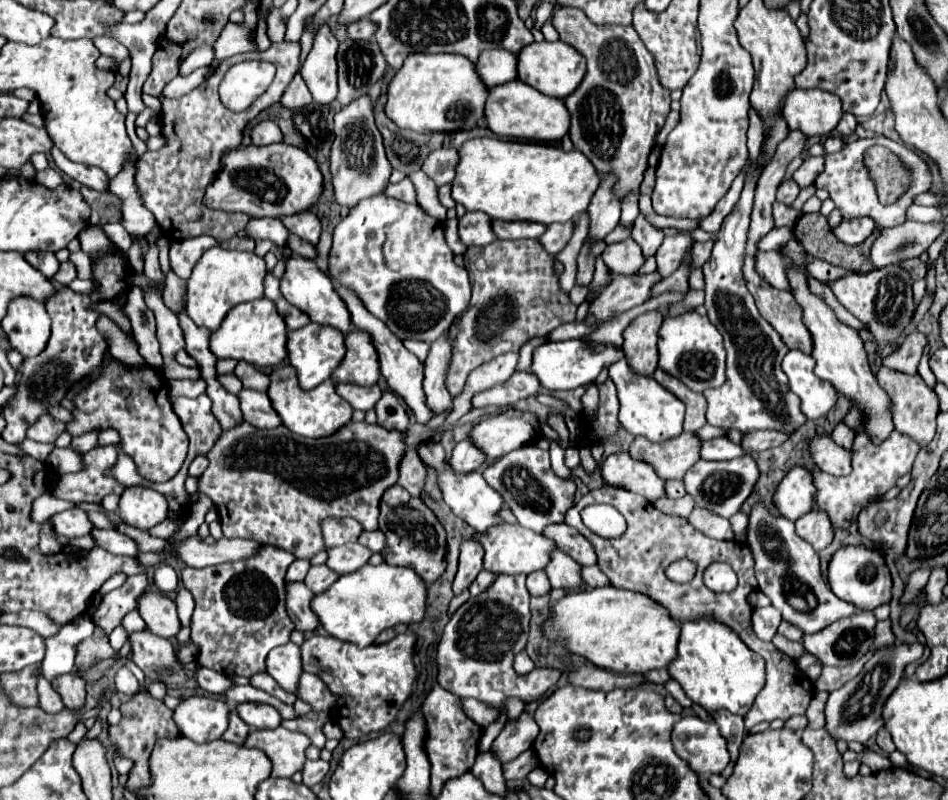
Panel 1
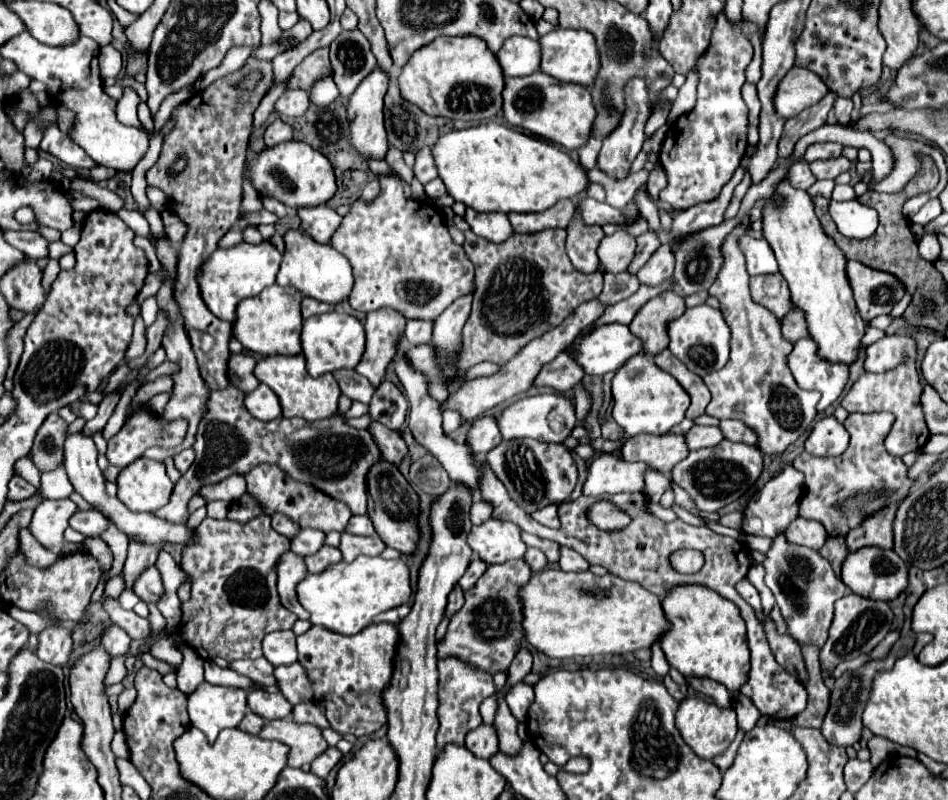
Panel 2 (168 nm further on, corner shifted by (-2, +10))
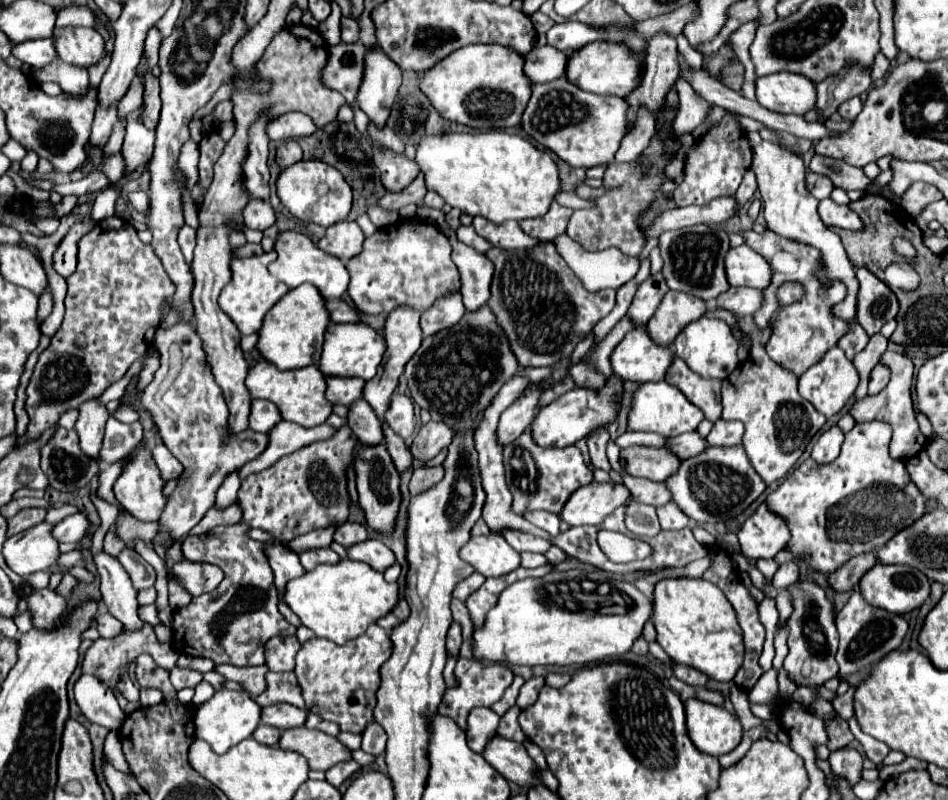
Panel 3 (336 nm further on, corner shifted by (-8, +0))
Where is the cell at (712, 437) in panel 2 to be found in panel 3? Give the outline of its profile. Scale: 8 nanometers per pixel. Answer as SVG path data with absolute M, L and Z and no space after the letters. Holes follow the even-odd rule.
M687 432L687 434L681 434L677 438L667 438L665 446L673 454L677 454L679 460L687 460L687 458L703 452L705 446L707 446L707 442L697 432Z

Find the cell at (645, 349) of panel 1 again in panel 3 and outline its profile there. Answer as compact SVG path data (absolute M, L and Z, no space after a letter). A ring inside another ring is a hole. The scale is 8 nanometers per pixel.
M669 290L661 300L659 308L647 322L647 332L659 346L671 346L677 334L691 324L693 320L703 318L707 312L705 302L701 298L693 298L693 294L677 294Z

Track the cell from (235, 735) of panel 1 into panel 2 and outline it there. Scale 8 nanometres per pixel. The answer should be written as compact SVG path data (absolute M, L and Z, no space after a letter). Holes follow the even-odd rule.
M247 710L247 714L245 714L245 718L239 722L239 730L243 730L243 732L247 732L247 734L259 734L259 730L261 730L261 726L265 724L265 720L263 718L259 718L257 714L253 714L251 710Z

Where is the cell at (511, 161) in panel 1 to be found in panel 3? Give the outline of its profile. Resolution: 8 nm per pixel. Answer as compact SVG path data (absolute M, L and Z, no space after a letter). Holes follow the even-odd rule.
M486 130L472 133L448 133L421 138L415 154L419 172L425 178L427 190L435 190L449 206L459 208L471 216L485 216L487 220L501 224L505 220L541 218L549 210L553 196L559 192L559 172L551 156L535 148L529 140L508 134L506 130Z

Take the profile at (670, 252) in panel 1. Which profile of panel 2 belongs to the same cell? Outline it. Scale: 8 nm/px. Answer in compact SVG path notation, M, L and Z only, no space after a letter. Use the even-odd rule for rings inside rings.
M663 244L663 246L659 246L655 250L655 254L649 258L649 262L637 272L637 278L639 278L641 284L657 286L665 278L673 276L673 268L675 268L673 246L671 244Z

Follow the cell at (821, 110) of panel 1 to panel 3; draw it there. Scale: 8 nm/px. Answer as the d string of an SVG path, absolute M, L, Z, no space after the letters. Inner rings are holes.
M769 74L755 82L755 96L761 106L781 114L803 116L817 102L815 84L801 74Z

